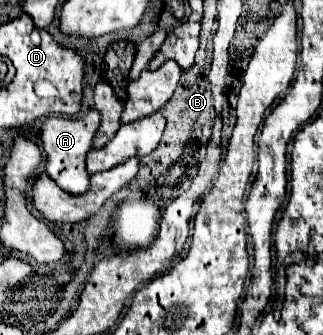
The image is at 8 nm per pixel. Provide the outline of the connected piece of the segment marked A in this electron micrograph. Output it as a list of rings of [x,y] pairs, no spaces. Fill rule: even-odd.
[[[89,110],[85,116],[79,118],[65,118],[65,116],[49,116],[41,124],[41,142],[45,152],[45,172],[53,178],[63,190],[71,194],[83,194],[89,188],[89,174],[85,170],[85,156],[91,150],[93,136],[99,128],[99,112]]]

